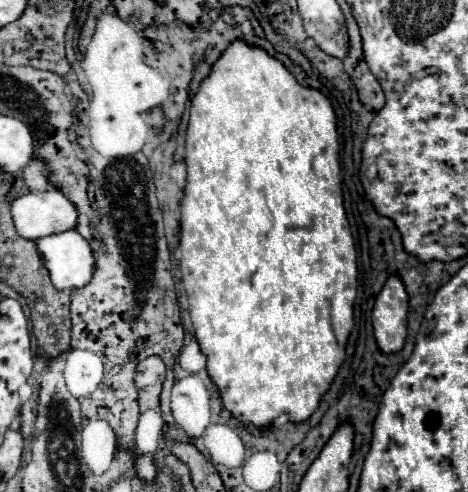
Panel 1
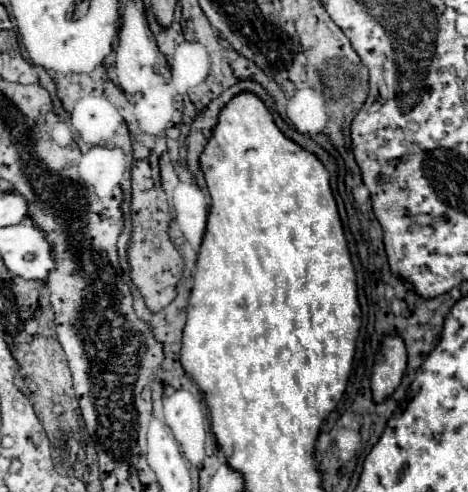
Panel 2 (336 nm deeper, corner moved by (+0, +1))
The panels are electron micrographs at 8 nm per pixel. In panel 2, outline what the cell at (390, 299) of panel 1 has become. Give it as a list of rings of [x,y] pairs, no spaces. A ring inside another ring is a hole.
[[[399,335],[383,337],[371,373],[371,389],[375,401],[383,401],[395,391],[395,387],[403,377],[405,367],[407,367],[407,351],[403,339]]]

